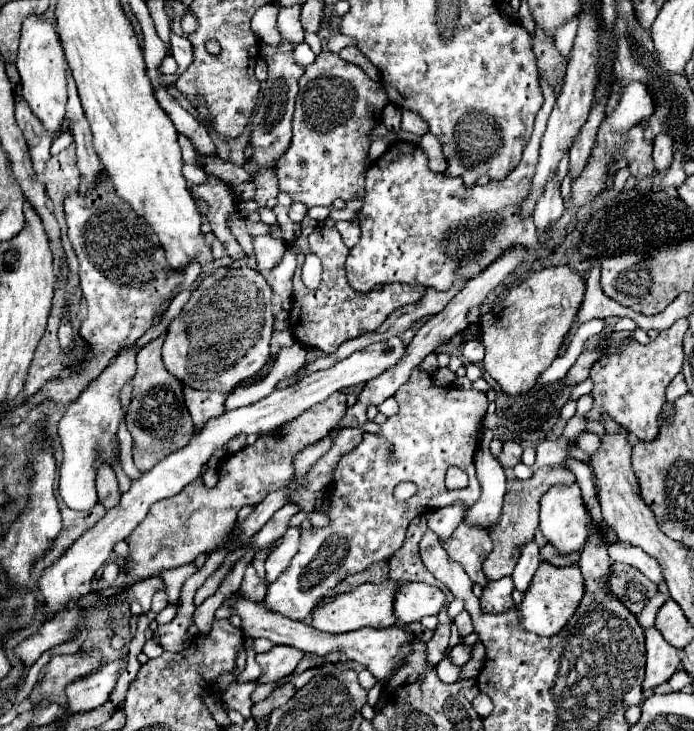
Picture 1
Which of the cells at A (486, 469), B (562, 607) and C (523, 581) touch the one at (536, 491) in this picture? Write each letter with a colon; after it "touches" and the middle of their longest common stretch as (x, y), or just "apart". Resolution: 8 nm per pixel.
A: touches (504, 492)
B: apart
C: touches (519, 556)

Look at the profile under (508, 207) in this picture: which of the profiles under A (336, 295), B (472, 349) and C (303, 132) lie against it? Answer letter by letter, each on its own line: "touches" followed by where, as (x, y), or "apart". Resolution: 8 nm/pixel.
A: touches (347, 279)
B: apart
C: touches (363, 181)

